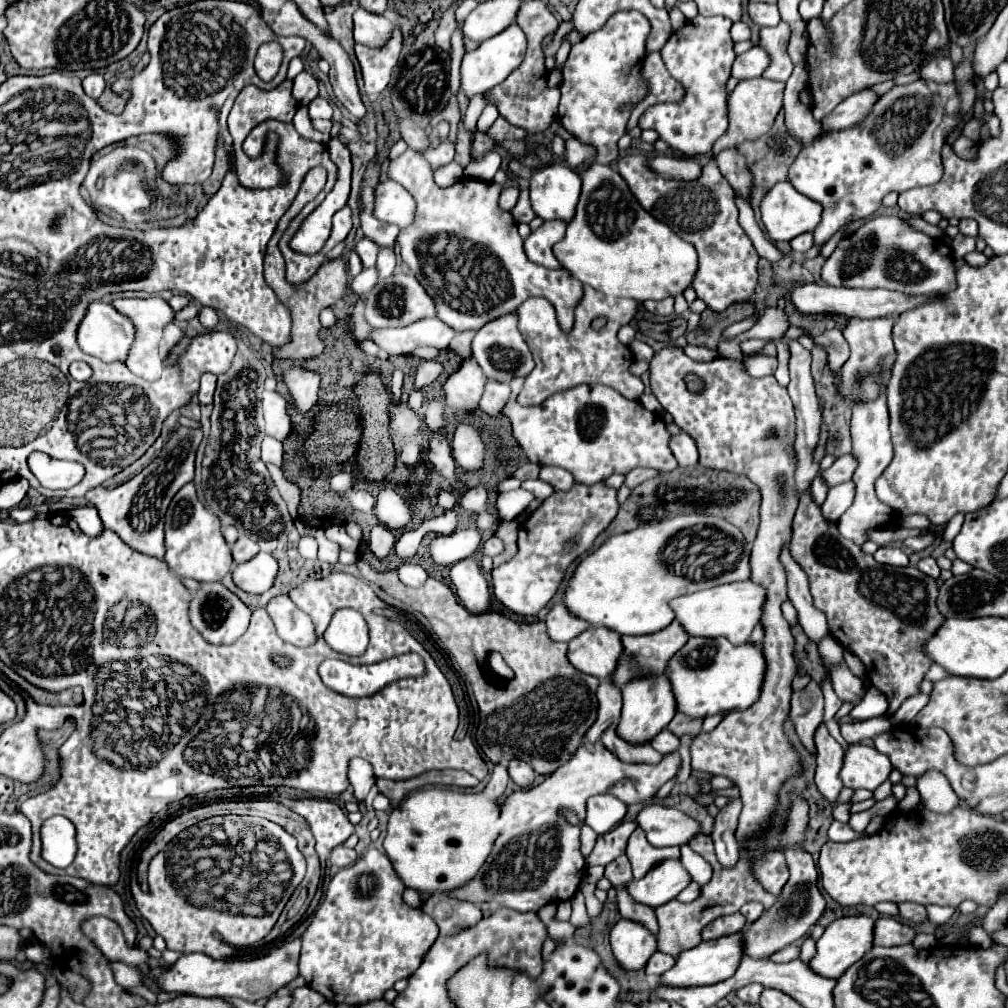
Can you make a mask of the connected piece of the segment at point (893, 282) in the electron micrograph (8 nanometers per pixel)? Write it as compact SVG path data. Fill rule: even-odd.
M874 217L856 233L844 237L824 263L822 279L832 287L898 289L912 297L948 293L956 285L952 249L940 239L912 229L898 217Z

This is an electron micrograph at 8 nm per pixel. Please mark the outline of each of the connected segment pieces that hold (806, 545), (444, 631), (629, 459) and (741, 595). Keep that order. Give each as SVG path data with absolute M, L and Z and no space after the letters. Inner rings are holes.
M810 491L800 499L792 531L790 551L808 575L814 607L826 615L830 635L860 657L870 683L886 695L886 715L892 717L908 697L920 693L924 673L932 665L922 653L922 643L944 621L936 609L936 581L912 565L892 567L876 563L872 555L862 553L854 541L846 541L836 525L822 517L820 507L810 499Z
M358 561L356 565L364 580L376 587L382 587L382 591L386 591L388 595L406 603L408 607L412 607L414 613L409 614L415 616L439 649L444 651L454 668L469 682L473 696L478 703L478 709L480 709L480 727L478 727L476 741L492 763L502 763L502 761L510 761L510 759L518 757L518 759L526 761L528 765L532 765L532 769L536 773L548 775L548 773L554 773L560 765L564 765L572 757L572 753L578 749L578 743L582 741L584 733L596 721L596 709L598 709L596 689L598 689L600 681L592 675L584 675L584 673L576 671L568 663L568 659L566 659L568 645L550 641L546 635L546 625L542 621L516 623L496 611L470 613L456 601L450 587L446 587L444 583L440 583L432 577L422 587L412 589L412 587L406 587L398 579L396 571L380 573L380 571L374 571L364 561ZM492 651L498 651L504 657L508 667L514 671L514 679L506 681L506 679L500 679L498 675L494 675L494 671L488 665L488 655Z
M514 377L510 382L511 395L502 415L510 419L512 435L532 463L562 467L570 471L578 483L586 485L608 479L612 473L626 475L636 467L652 467L658 471L678 467L670 453L672 435L666 423L660 415L644 409L642 403L630 401L606 385L578 385L548 397L542 405L526 407L517 402L524 381L525 378ZM588 409L594 411L592 419L588 417Z
M752 581L718 585L714 589L704 589L692 595L682 595L670 601L676 621L692 637L726 637L732 645L742 645L748 641L752 629L758 625L764 605L764 589Z

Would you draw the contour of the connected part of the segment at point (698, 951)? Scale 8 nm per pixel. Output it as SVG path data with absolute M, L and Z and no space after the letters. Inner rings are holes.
M738 933L722 937L722 939L702 941L700 945L696 945L688 951L682 951L680 957L676 959L676 963L666 973L660 975L658 985L666 985L666 987L690 987L690 983L694 987L696 985L712 985L712 983L728 979L736 971L740 959L742 959L742 939Z

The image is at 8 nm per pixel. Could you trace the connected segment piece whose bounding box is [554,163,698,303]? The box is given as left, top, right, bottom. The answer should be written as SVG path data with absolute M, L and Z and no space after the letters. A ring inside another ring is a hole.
M600 163L590 165L582 175L582 195L576 207L576 217L568 223L566 237L554 245L554 255L562 267L582 283L598 289L604 295L628 297L638 303L644 303L646 299L658 301L662 297L682 295L684 289L692 285L698 271L698 255L694 245L682 241L668 225L644 211L616 169Z

